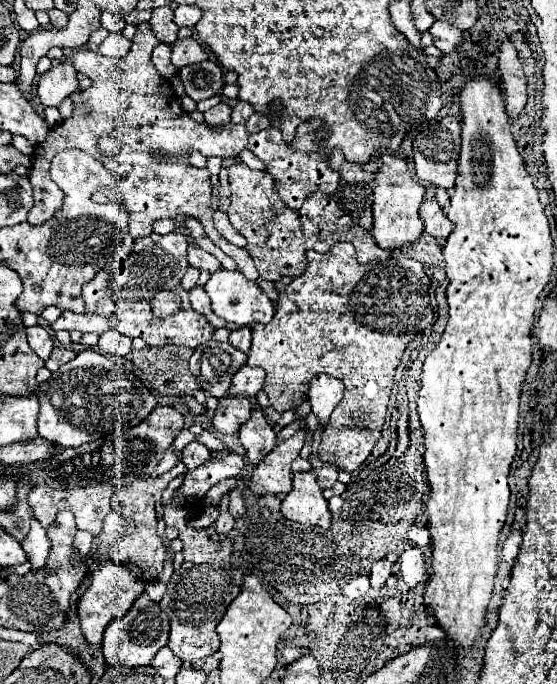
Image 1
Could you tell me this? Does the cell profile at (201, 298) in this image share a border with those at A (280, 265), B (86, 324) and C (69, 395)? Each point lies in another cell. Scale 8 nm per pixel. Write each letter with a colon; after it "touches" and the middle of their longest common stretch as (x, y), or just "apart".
A: apart
B: apart
C: apart

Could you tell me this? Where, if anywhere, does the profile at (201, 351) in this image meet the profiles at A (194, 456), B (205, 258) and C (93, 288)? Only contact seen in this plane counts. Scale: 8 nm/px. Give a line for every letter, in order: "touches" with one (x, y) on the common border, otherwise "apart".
A: apart
B: apart
C: touches (210, 339)

